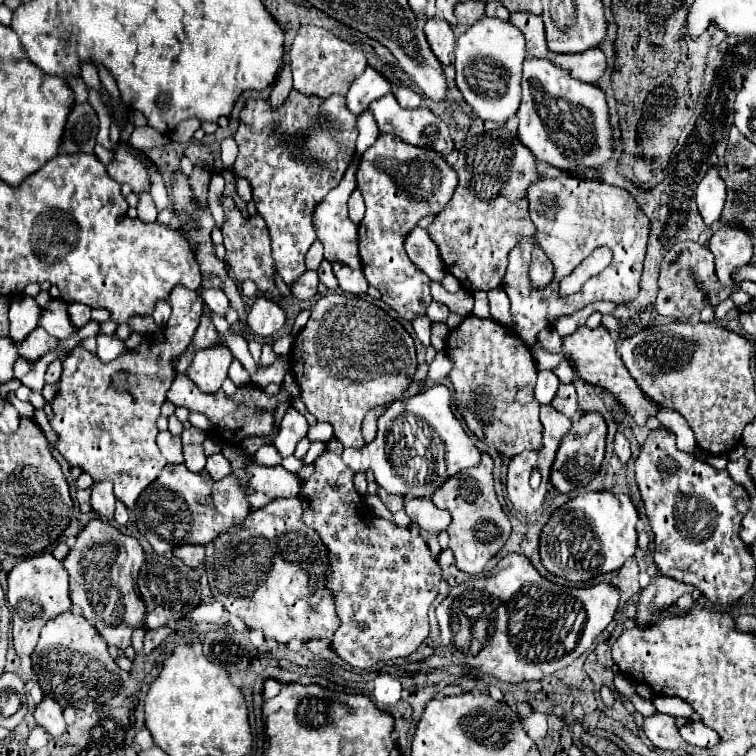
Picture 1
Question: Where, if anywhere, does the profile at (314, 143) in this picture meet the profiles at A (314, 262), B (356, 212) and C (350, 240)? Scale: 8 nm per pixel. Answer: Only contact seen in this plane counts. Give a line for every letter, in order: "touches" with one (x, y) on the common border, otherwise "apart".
A: touches (305, 255)
B: apart
C: touches (326, 195)

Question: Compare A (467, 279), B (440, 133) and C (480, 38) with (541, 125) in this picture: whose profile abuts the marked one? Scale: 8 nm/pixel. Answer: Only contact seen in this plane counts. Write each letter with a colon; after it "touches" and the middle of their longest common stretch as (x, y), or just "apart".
A: touches (526, 146)
B: apart
C: touches (521, 86)

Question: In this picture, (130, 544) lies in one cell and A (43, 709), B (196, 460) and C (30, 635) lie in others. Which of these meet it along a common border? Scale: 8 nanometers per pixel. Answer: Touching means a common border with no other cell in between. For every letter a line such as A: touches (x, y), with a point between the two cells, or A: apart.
A: apart
B: apart
C: touches (68, 584)

